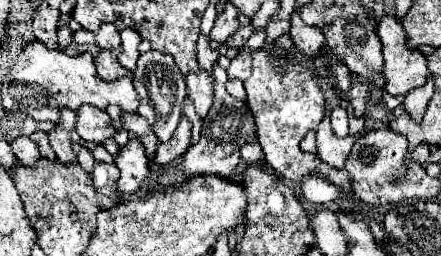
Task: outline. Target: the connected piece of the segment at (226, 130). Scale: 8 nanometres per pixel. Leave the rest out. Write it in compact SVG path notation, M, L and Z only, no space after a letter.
M214 64L214 104L212 104L208 116L204 118L200 142L196 146L190 146L184 154L182 170L186 174L200 174L200 176L216 174L220 178L228 178L242 160L240 158L240 146L258 140L252 110L248 108L246 102L236 100L226 92L226 88L224 88L226 78L228 78L226 70L220 68L218 64Z

